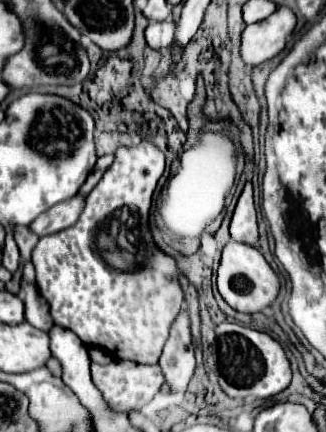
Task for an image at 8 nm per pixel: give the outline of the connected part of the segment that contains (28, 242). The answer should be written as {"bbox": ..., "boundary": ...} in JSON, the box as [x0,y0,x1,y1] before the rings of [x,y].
{"bbox":[16,226,38,262],"boundary":[[[24,226],[22,230],[18,230],[18,234],[16,234],[16,244],[18,244],[18,248],[20,248],[20,256],[22,256],[24,262],[30,260],[30,254],[32,254],[36,242],[38,242],[38,238],[34,238],[34,234],[30,234],[30,230],[28,230],[26,226]]]}

